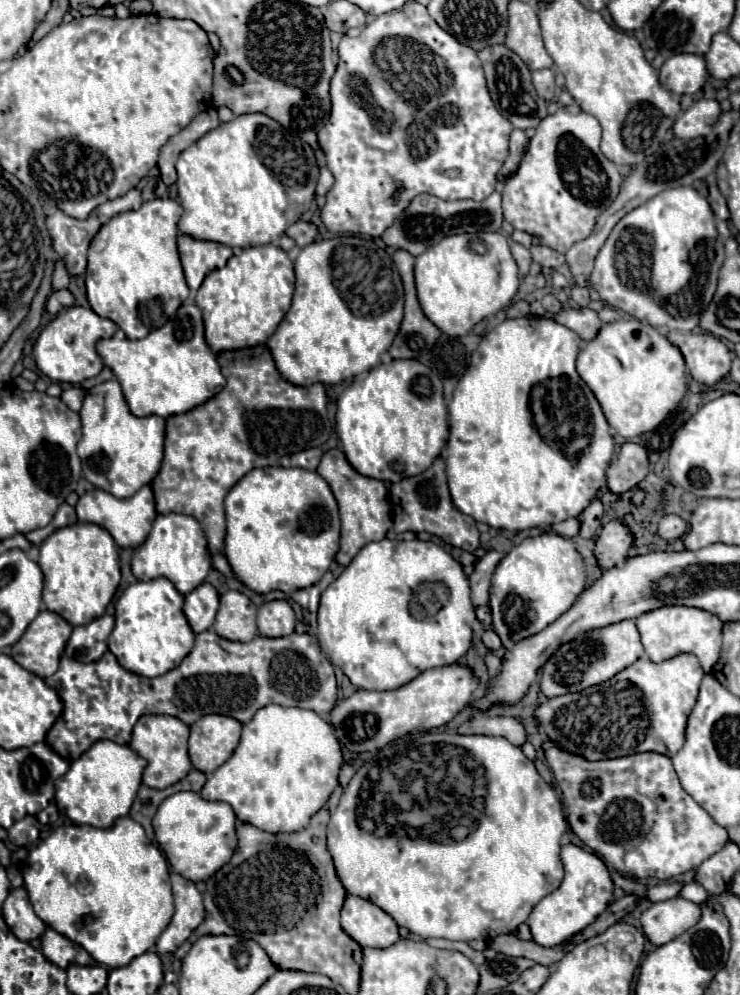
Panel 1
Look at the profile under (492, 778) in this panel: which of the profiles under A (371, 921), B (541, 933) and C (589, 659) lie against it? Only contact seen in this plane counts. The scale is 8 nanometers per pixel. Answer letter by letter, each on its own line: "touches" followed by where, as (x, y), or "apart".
A: touches (377, 906)
B: touches (539, 901)
C: apart

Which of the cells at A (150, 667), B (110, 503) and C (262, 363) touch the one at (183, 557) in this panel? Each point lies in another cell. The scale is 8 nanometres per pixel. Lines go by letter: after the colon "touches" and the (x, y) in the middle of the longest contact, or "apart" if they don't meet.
A: touches (165, 578)
B: touches (148, 534)
C: touches (198, 523)

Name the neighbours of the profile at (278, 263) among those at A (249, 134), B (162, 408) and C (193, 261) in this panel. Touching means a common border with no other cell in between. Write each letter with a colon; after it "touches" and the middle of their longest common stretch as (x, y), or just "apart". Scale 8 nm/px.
A: touches (255, 245)
B: touches (204, 328)
C: touches (211, 271)

